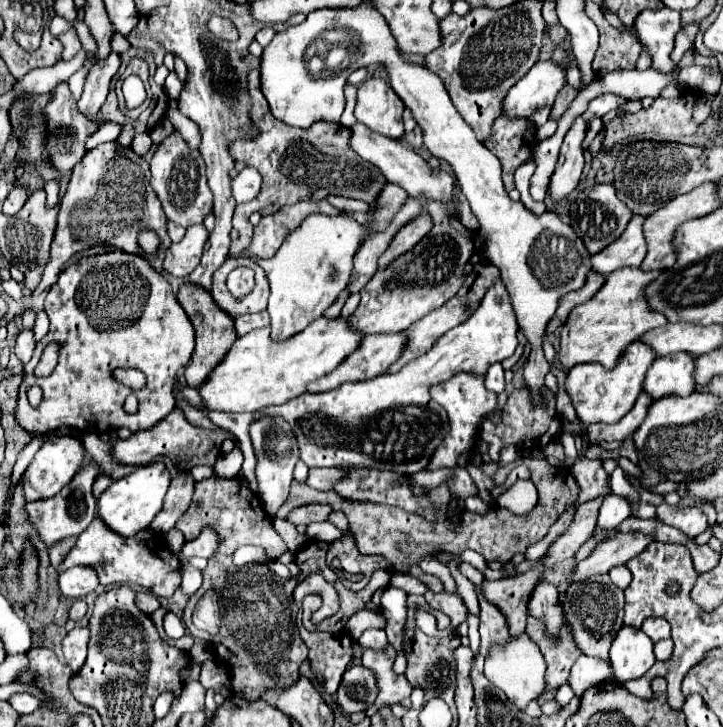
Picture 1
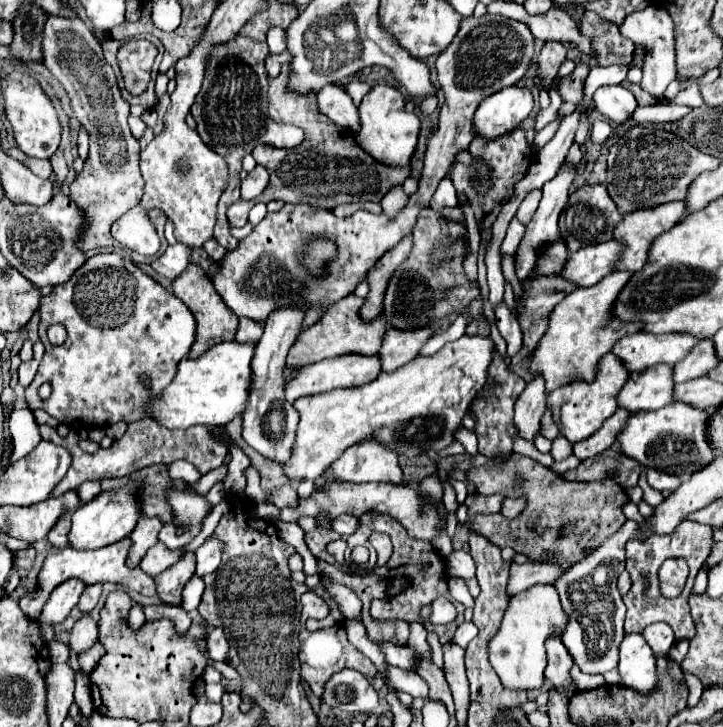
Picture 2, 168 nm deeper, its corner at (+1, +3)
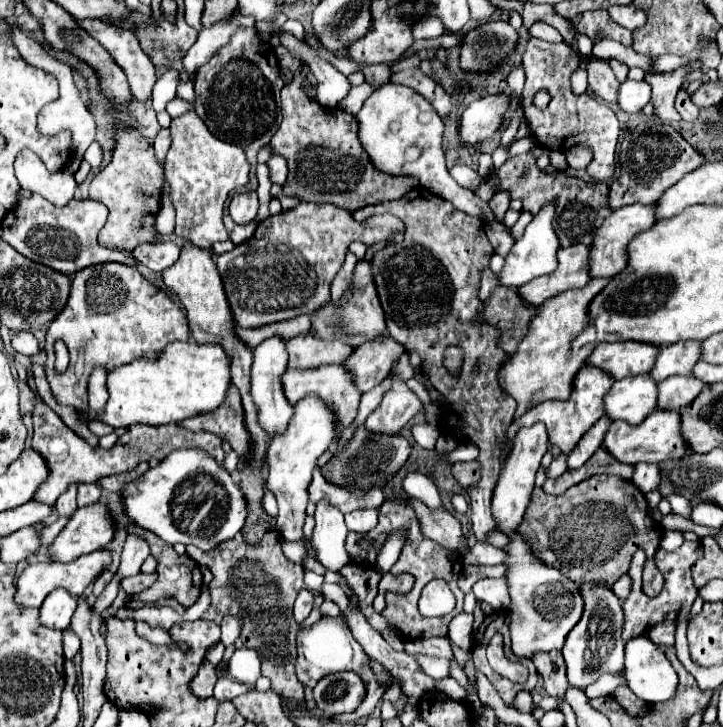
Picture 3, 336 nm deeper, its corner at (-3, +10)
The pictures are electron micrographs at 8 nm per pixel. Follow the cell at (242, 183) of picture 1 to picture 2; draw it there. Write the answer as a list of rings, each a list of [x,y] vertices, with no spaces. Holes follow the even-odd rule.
[[[257,166],[253,172],[247,174],[247,178],[241,184],[241,198],[243,200],[251,200],[257,198],[263,188],[269,184],[269,172],[265,166]]]

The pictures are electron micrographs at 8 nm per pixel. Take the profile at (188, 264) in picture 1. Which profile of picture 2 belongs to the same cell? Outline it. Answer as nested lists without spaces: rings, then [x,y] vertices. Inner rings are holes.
[[[175,244],[169,246],[159,258],[151,262],[151,268],[169,280],[177,278],[189,264],[189,248],[185,244]]]

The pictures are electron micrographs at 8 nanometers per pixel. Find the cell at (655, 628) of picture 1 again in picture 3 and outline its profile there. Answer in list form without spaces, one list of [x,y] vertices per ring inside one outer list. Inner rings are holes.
[[[661,621],[659,625],[655,625],[649,631],[649,637],[653,639],[653,643],[657,643],[659,647],[669,647],[675,643],[675,623],[673,621]]]

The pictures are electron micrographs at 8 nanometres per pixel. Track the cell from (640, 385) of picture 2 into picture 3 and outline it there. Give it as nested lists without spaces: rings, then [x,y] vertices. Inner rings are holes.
[[[649,373],[619,379],[605,395],[605,413],[613,421],[623,419],[627,423],[637,425],[655,409],[657,409],[657,381],[649,377]]]

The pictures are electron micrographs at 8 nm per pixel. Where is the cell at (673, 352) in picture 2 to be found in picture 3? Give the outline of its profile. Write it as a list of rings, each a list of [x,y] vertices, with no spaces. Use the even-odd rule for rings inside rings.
[[[617,341],[617,343],[599,343],[587,363],[593,363],[615,379],[649,373],[659,355],[657,345],[641,341]]]

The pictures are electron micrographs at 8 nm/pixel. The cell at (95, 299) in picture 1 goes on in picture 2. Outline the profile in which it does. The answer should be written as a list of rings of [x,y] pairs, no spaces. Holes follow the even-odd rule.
[[[97,254],[89,258],[65,284],[53,288],[41,304],[39,338],[45,344],[45,356],[33,384],[27,388],[27,404],[31,410],[45,410],[49,416],[65,422],[71,428],[107,428],[117,422],[135,422],[145,416],[145,400],[155,400],[161,390],[173,380],[177,364],[187,356],[195,340],[195,318],[161,284],[141,272],[131,260],[121,254]],[[51,324],[63,324],[67,340],[61,346],[51,346],[47,340],[47,328]],[[141,376],[147,376],[151,386],[145,388]],[[43,382],[53,384],[53,392],[47,400],[39,398],[39,386]]]

